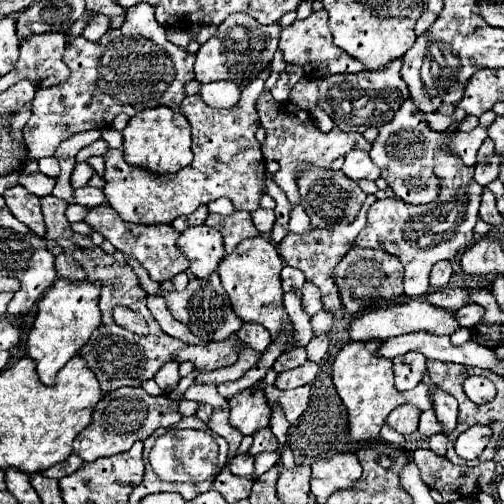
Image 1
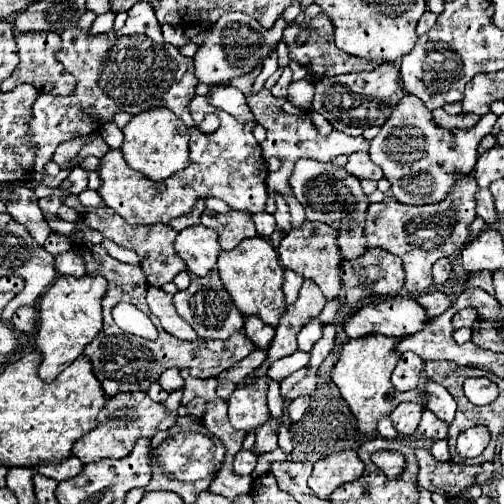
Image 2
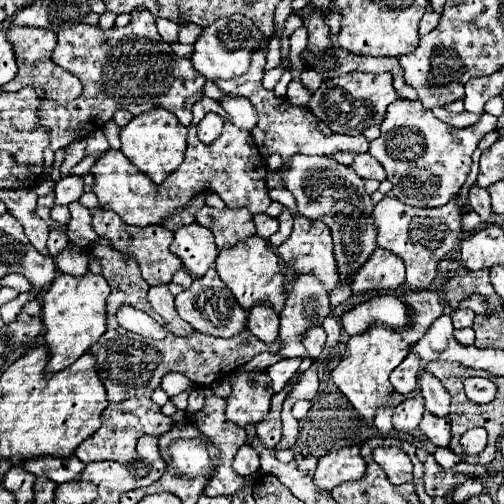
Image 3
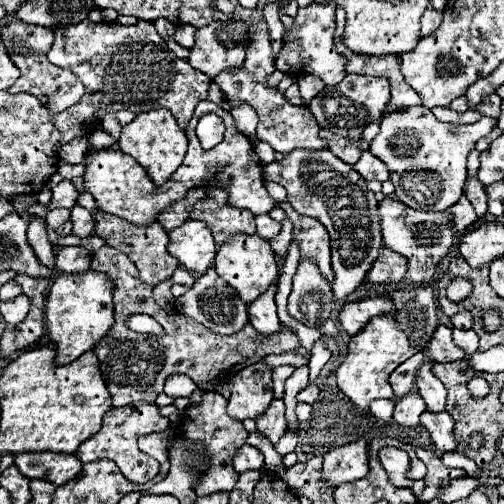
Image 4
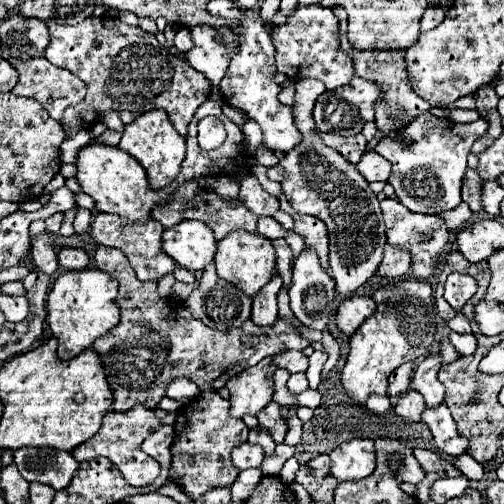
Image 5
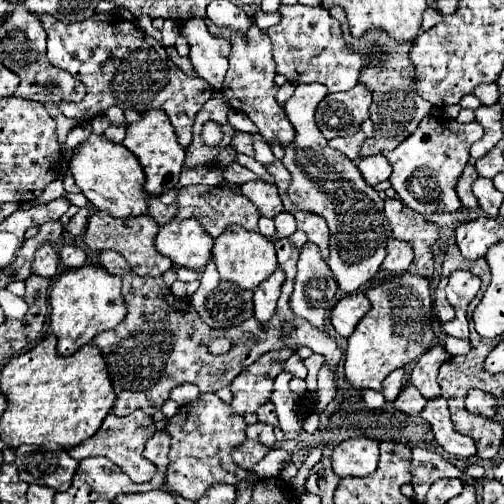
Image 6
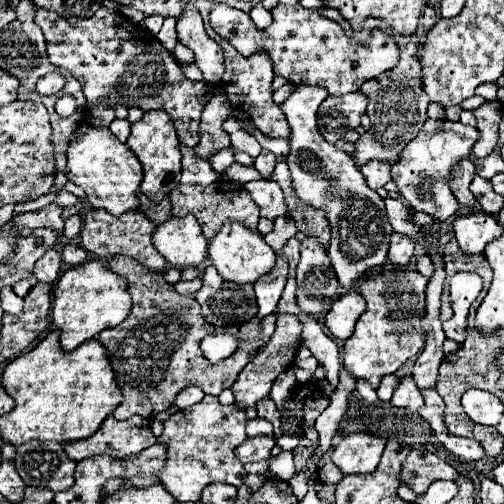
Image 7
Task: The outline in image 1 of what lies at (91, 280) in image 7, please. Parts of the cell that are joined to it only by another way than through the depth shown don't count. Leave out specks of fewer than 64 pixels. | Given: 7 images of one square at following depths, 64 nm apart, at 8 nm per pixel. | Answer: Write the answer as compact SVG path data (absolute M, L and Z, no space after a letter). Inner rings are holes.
M60 278L38 302L38 314L34 318L34 324L26 340L26 356L36 362L36 370L42 384L54 386L60 368L72 356L78 354L78 350L88 342L92 332L100 326L98 298L100 298L100 284L90 284L86 280L68 282Z

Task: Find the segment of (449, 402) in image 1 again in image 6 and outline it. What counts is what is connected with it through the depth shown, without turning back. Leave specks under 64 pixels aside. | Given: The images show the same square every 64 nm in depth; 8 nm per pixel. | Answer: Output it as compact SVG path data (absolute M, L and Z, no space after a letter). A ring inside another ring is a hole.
M436 342L426 354L420 356L420 360L416 362L416 366L410 374L410 382L428 400L440 396L440 384L438 384L436 376L438 376L438 368L444 364L444 360L446 360L446 350L440 342Z

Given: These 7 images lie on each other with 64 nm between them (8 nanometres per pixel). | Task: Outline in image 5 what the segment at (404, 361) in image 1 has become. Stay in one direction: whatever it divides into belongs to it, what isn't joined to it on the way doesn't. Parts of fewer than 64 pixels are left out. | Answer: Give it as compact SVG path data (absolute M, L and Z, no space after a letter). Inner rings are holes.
M416 360L404 362L390 374L388 396L402 396L406 390L412 388L412 372L416 370Z

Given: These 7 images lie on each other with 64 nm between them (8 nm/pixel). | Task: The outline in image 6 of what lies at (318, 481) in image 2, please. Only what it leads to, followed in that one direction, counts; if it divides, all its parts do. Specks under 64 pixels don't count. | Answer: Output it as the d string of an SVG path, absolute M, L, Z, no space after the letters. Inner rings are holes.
M350 438L332 452L332 470L340 478L368 476L378 468L378 442L370 438Z

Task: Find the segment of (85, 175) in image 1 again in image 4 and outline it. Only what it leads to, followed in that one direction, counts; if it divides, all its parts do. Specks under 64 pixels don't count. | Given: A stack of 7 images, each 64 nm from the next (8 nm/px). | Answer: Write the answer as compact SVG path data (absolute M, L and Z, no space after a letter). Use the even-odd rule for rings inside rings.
M62 180L60 184L54 186L51 189L52 200L47 206L48 210L53 210L54 208L66 208L71 209L74 204L76 204L76 198L78 198L78 190L74 186L72 180Z

